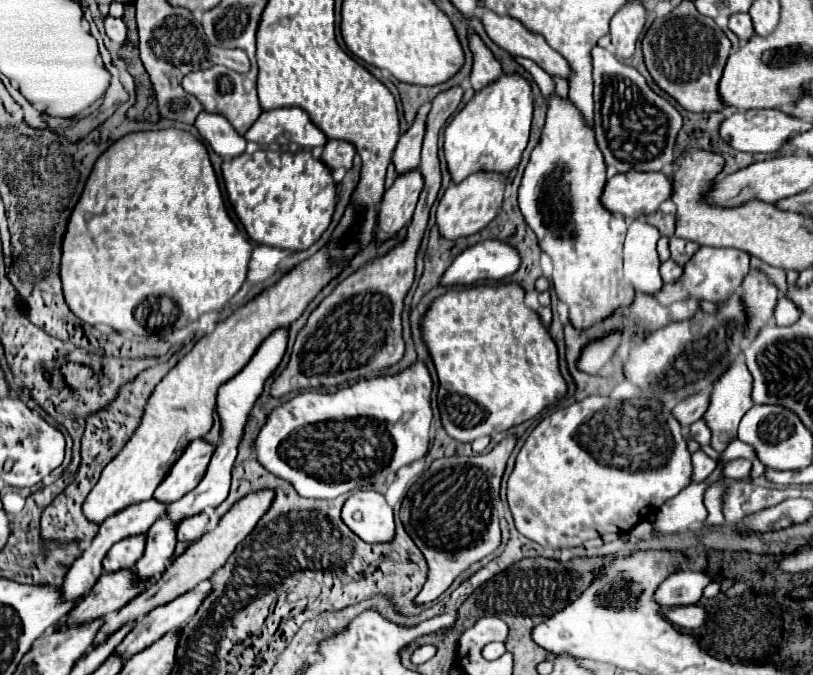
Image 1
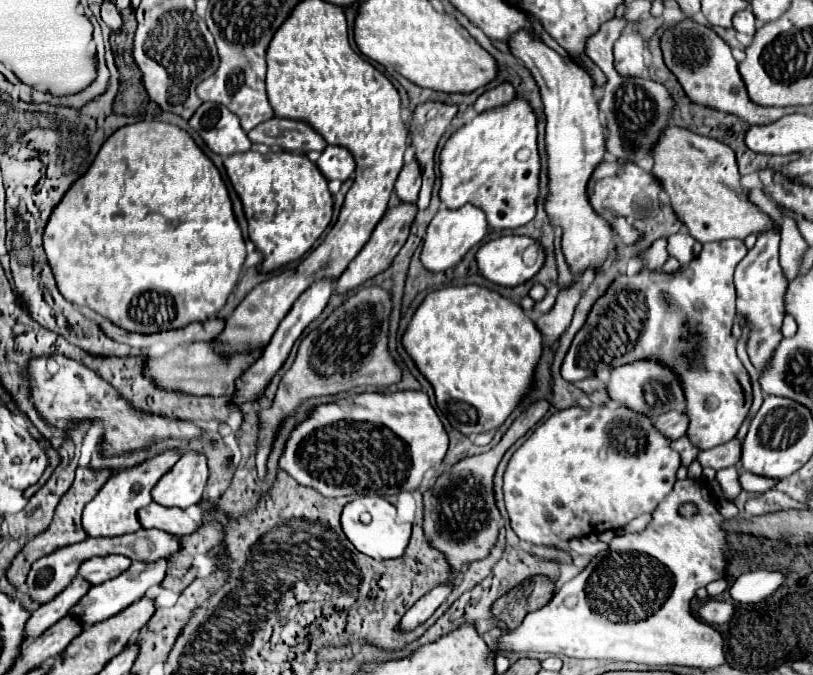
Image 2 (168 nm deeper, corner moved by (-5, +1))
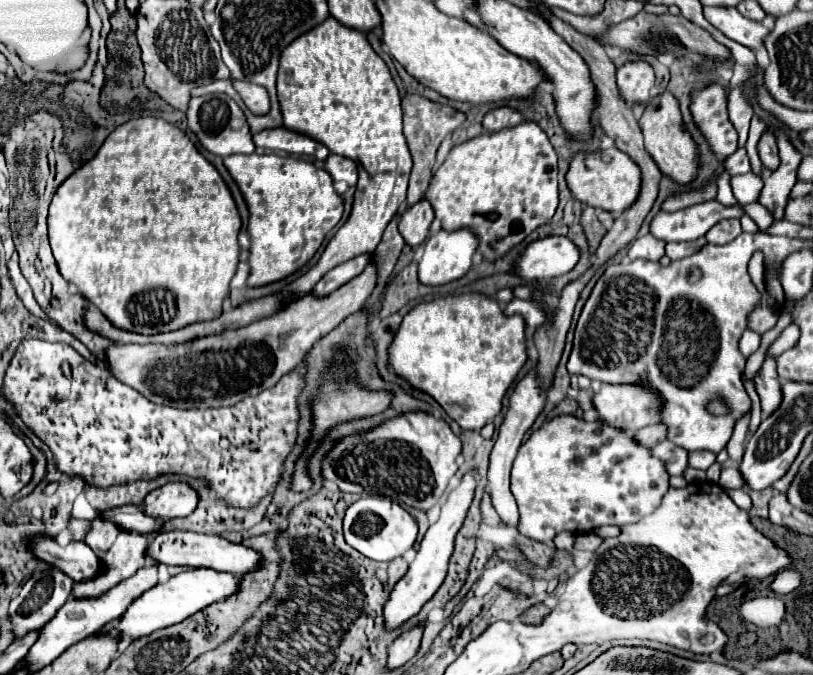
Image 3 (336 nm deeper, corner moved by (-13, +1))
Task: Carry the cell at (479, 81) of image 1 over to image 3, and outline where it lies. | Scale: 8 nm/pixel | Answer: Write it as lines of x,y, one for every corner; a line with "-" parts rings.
501,106
495,110
489,110
483,118
483,128
485,130
499,130
499,128
507,128
513,124
521,124
523,116
511,108
511,106

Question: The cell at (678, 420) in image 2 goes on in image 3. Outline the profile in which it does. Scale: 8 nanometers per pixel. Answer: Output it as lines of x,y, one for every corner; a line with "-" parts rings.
657,422
657,424
651,424
651,426
645,426
645,428
641,428
641,430
637,430
635,432
635,438
643,444
643,446
653,446
653,444
657,444
657,442
663,442
665,438
667,438
667,426
661,422

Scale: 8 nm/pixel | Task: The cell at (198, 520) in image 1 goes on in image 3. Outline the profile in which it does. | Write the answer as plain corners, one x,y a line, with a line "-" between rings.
119,506
111,508
109,512
103,512
105,518
115,518
115,524
121,528
127,528
129,532
139,532
139,534
157,534
163,530
163,520
147,516
141,506

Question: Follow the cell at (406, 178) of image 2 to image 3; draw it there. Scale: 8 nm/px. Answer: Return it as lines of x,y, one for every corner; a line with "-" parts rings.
419,200
409,206
399,220
399,232
409,246
419,246
429,236
429,226
433,222
433,208
427,200

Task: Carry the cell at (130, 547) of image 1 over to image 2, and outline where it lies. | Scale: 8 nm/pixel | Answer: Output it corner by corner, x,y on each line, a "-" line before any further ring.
117,554
95,556
95,558
85,560
79,566
79,574
77,576
81,580
89,580
89,584
95,586
95,584
107,582
107,580
113,580
115,576
125,572
129,568
129,564
131,564
131,560
127,560
125,556
117,556

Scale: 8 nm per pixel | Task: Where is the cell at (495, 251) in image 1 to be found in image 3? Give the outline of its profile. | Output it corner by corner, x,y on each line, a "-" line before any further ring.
547,236
527,244
517,262
513,274
525,282
545,280
569,272
579,260
577,246
565,236

